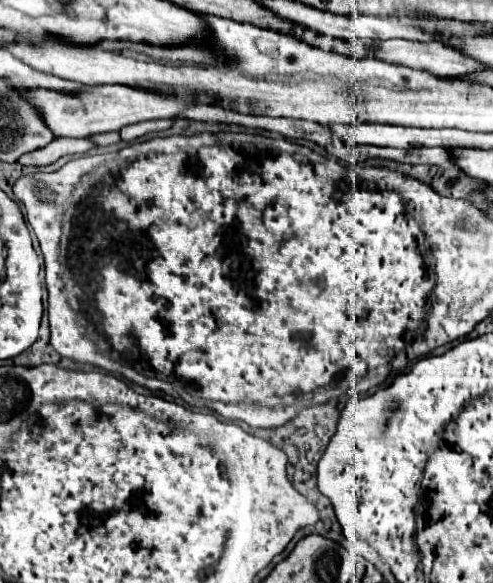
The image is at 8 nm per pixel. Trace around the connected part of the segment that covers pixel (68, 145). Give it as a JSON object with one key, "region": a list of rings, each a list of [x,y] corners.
{"region":[[[57,137],[51,143],[47,143],[45,147],[35,149],[35,151],[29,151],[23,157],[19,157],[19,163],[21,165],[37,165],[37,167],[43,167],[43,165],[49,165],[49,163],[57,161],[63,155],[69,155],[69,153],[85,153],[91,147],[93,147],[93,143],[89,139],[65,139],[65,137]]]}

